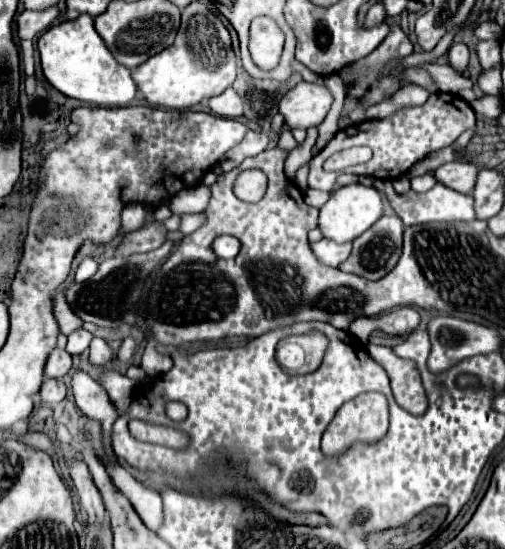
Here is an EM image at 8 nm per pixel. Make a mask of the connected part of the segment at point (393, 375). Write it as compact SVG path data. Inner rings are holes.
M367 344L369 355L388 373L394 399L400 407L404 407L412 415L420 415L426 411L426 393L420 381L420 371L414 361L396 356L391 348Z

